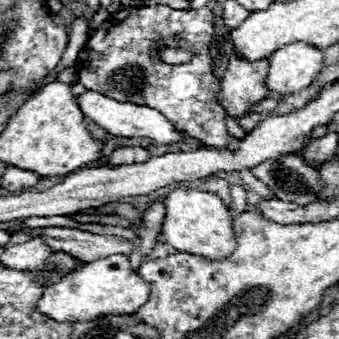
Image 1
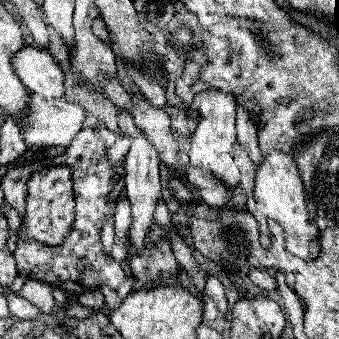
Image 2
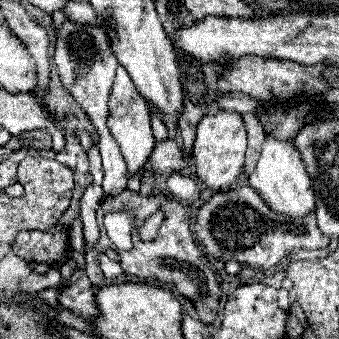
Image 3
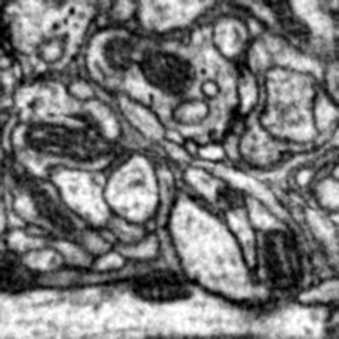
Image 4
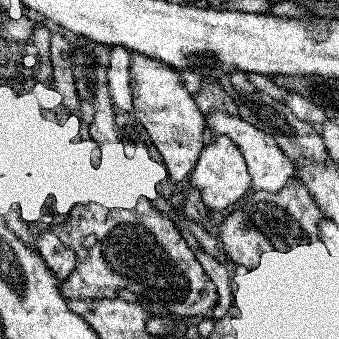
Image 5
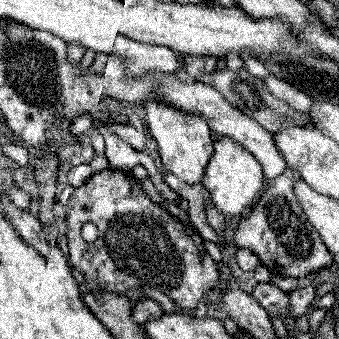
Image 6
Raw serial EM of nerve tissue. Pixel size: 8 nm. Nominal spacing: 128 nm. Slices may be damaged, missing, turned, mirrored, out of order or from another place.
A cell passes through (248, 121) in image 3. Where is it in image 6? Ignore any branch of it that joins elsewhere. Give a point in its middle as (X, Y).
(196, 67)

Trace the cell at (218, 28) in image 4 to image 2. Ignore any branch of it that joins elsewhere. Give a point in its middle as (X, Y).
(99, 330)

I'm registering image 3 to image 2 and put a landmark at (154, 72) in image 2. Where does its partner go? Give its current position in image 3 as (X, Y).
(153, 66)

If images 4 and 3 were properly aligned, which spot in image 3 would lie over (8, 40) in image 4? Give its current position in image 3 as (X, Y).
(288, 320)

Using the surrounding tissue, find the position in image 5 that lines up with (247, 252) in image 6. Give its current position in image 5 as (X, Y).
(244, 263)

